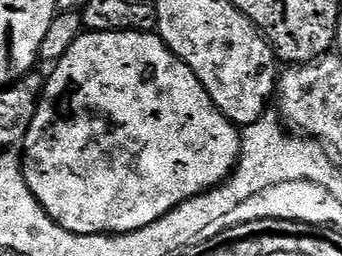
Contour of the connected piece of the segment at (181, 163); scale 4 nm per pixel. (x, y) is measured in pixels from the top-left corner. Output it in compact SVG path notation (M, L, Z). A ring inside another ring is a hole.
M103 31L104 33L81 32L80 37L70 47L68 65L68 102L60 113L60 118L52 125L48 133L48 146L40 153L40 174L34 177L34 192L44 210L66 231L80 233L83 237L97 235L119 235L121 233L139 233L148 229L156 221L163 221L168 213L179 210L181 205L199 197L201 193L217 188L225 182L236 169L242 157L242 133L231 117L219 104L212 102L208 94L209 86L199 73L184 62L183 56L176 53L155 32L129 33L127 31Z

